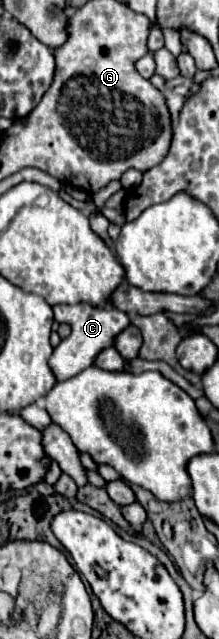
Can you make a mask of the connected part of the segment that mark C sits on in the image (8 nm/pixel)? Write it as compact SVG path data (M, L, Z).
M56 304L54 308L54 318L58 323L66 323L71 327L71 334L68 338L64 338L56 348L54 354L50 358L50 368L56 374L56 380L62 378L72 378L74 374L82 372L84 368L92 366L96 356L104 350L114 346L116 336L126 330L130 326L130 318L128 314L116 310L116 308L98 308L98 306L90 306L90 304L82 304L82 306L70 306L70 304Z

